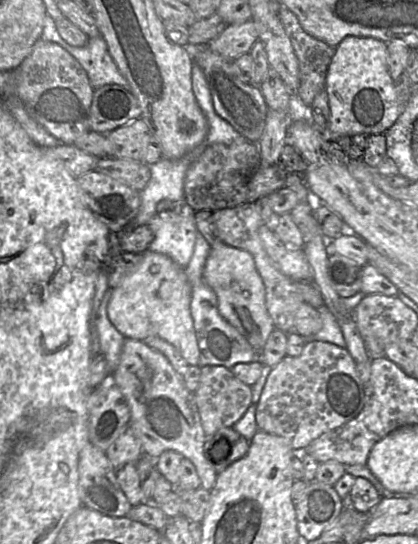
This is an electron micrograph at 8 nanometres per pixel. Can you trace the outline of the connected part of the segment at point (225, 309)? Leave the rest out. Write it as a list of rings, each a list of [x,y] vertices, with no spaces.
[[[220,242],[211,247],[203,271],[203,281],[216,294],[221,316],[234,326],[260,356],[265,344],[276,329],[266,307],[264,282],[253,257]]]

